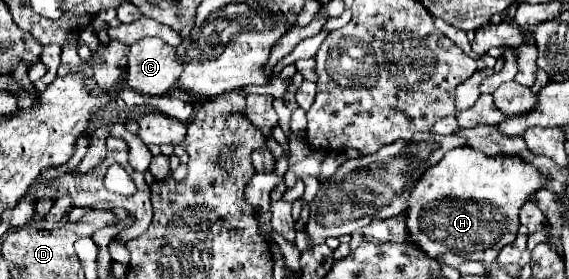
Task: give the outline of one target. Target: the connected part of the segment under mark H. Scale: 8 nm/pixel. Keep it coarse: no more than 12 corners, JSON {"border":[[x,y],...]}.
{"border":[[456,147],[408,197],[410,241],[492,263],[546,179]]}

